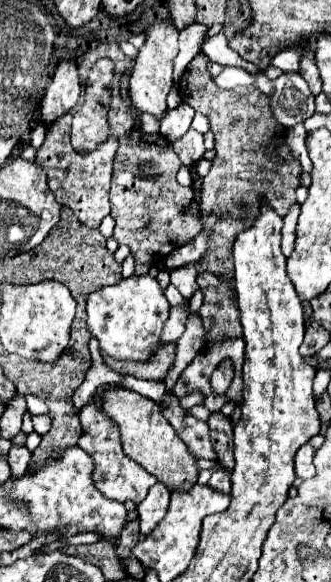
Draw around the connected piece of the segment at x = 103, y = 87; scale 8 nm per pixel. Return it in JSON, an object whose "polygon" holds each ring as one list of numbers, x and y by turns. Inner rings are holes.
{"polygon":[[99,59,85,81,83,105,73,115,71,125,71,143,77,151,97,147,103,139,107,139,107,109,111,97,111,79,113,79,113,61]]}

